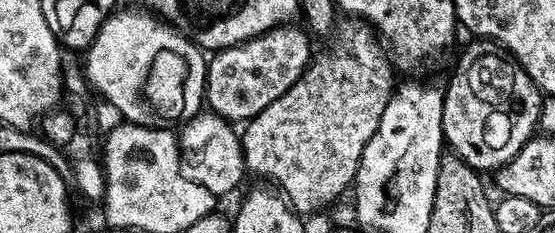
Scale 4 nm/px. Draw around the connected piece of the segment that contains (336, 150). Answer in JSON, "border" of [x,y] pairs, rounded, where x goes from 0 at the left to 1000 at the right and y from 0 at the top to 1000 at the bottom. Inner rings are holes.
{"border":[[[634,69],[607,90],[604,124],[598,133],[587,185],[591,185],[591,202],[586,206],[584,232],[573,236],[571,249],[568,236],[568,245],[557,262],[555,296],[550,300],[546,326],[539,335],[508,416],[501,429],[494,429],[494,446],[472,464],[472,481],[465,481],[465,498],[447,511],[436,558],[441,717],[445,717],[452,742],[456,730],[468,764],[485,764],[485,773],[492,781],[488,794],[495,803],[499,820],[508,824],[519,880],[541,927],[562,918],[568,901],[577,901],[582,884],[595,880],[625,798],[629,811],[629,803],[640,785],[641,742],[645,738],[649,691],[652,687],[652,652],[659,635],[663,605],[674,584],[674,567],[681,549],[681,515],[688,515],[688,481],[695,481],[695,446],[706,425],[706,395],[710,382],[710,348],[706,352],[710,288],[703,262],[701,236],[695,227],[686,167],[679,159],[654,90],[643,86]]]}

